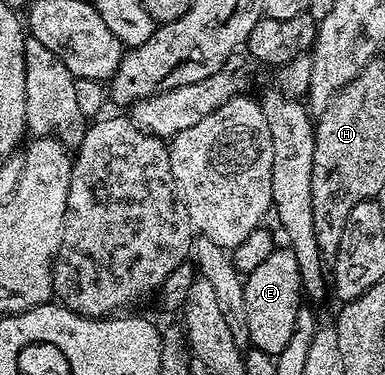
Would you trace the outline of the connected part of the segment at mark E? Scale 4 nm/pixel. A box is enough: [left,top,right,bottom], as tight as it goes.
[244,247,302,355]

